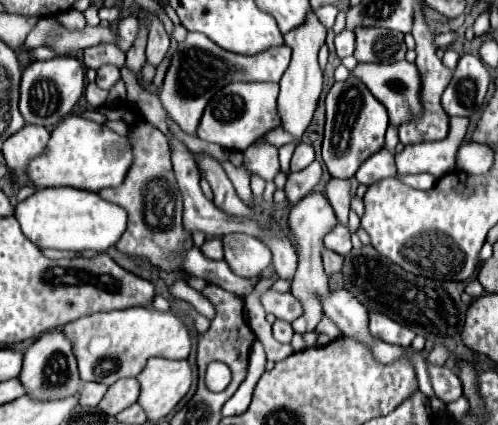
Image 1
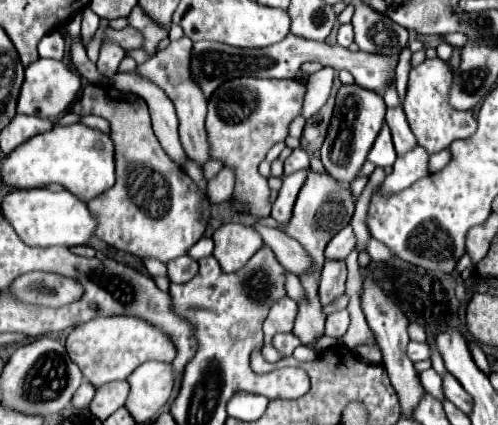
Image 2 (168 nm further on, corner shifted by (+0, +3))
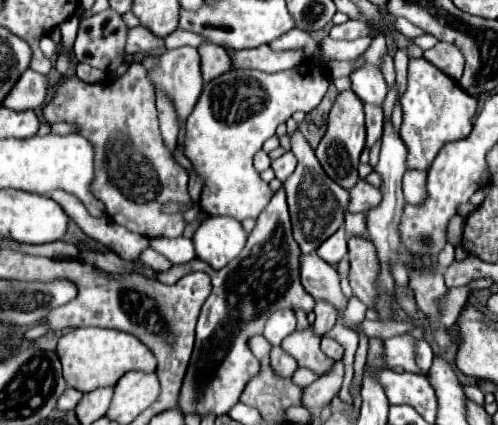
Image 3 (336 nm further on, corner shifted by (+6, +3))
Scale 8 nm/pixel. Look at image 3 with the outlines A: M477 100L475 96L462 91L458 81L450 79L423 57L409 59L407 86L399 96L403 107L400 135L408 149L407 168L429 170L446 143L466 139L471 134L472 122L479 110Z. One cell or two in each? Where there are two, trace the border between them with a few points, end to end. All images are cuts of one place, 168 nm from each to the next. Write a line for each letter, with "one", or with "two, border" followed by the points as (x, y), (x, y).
A: one

